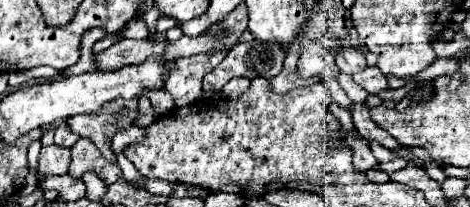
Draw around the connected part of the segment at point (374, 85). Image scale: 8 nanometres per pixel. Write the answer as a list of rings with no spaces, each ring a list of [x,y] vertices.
[[[376,66],[354,74],[354,82],[360,84],[370,94],[380,94],[382,90],[388,90],[388,80],[386,80],[386,76],[382,76],[382,72]]]

